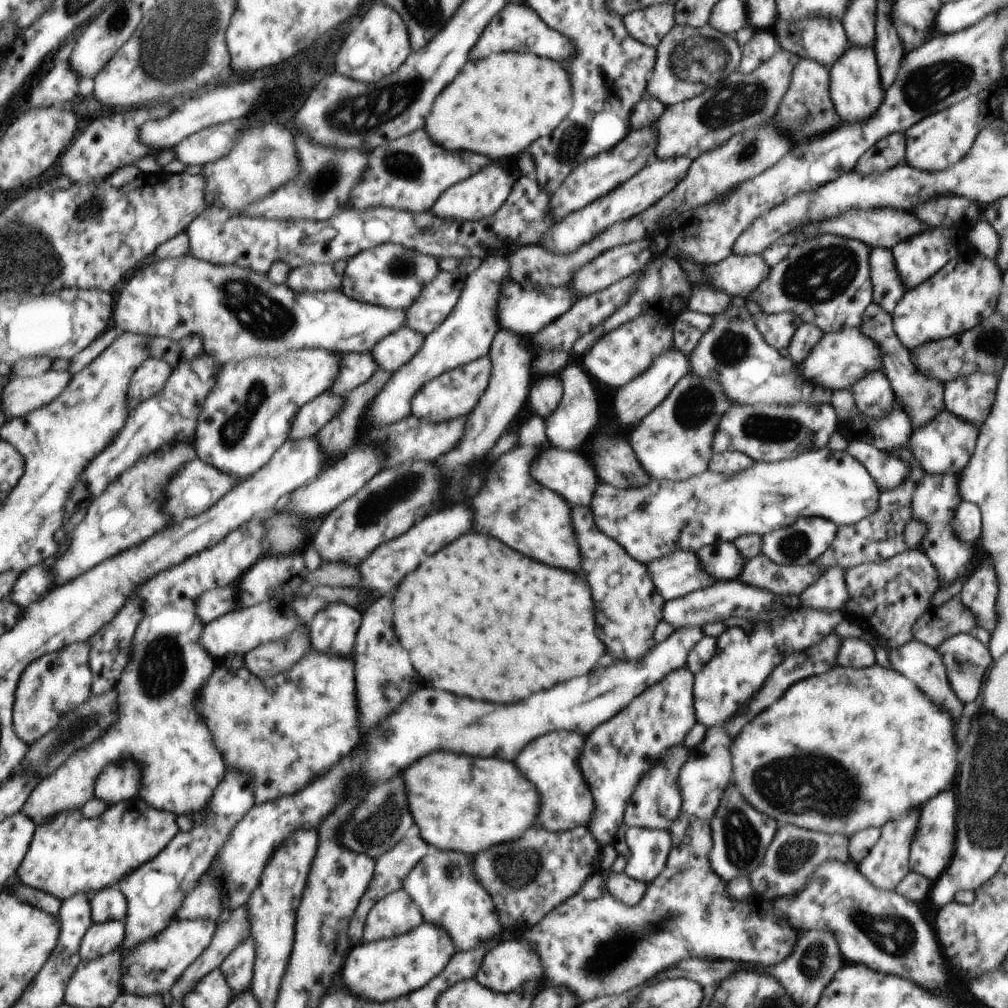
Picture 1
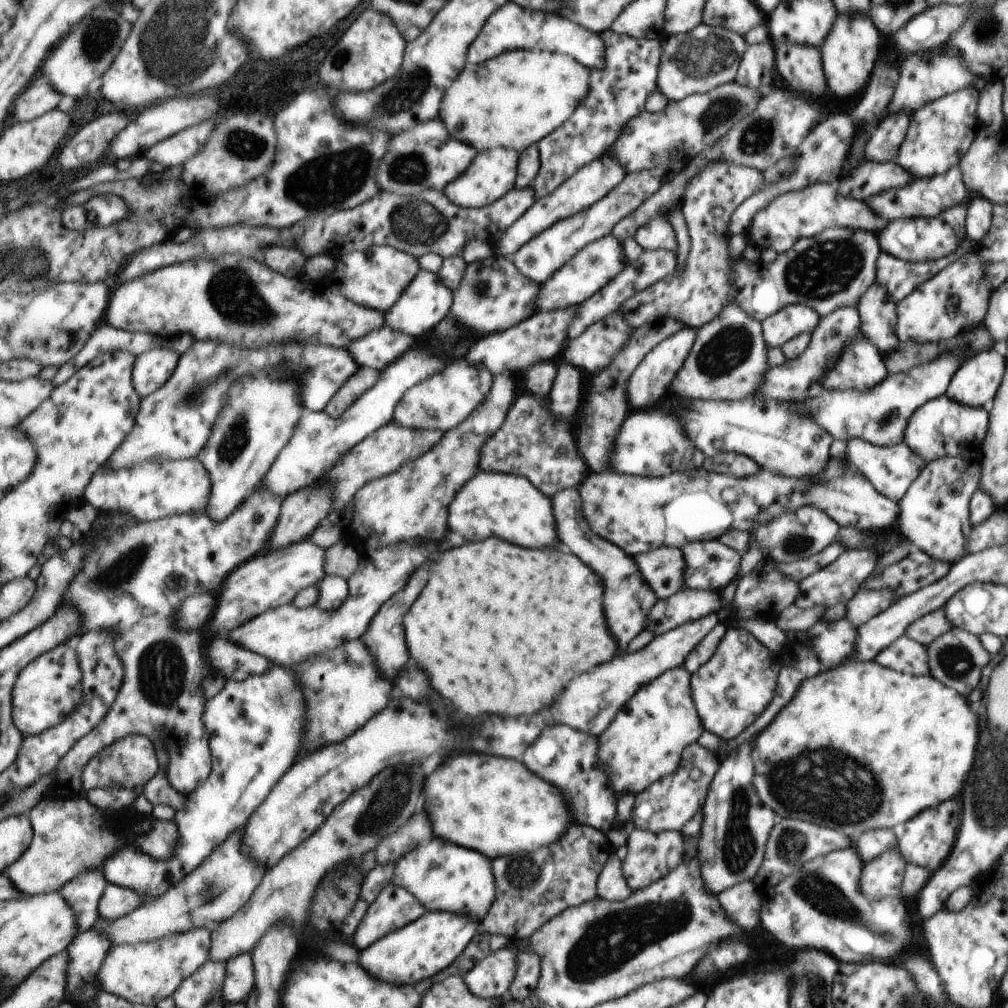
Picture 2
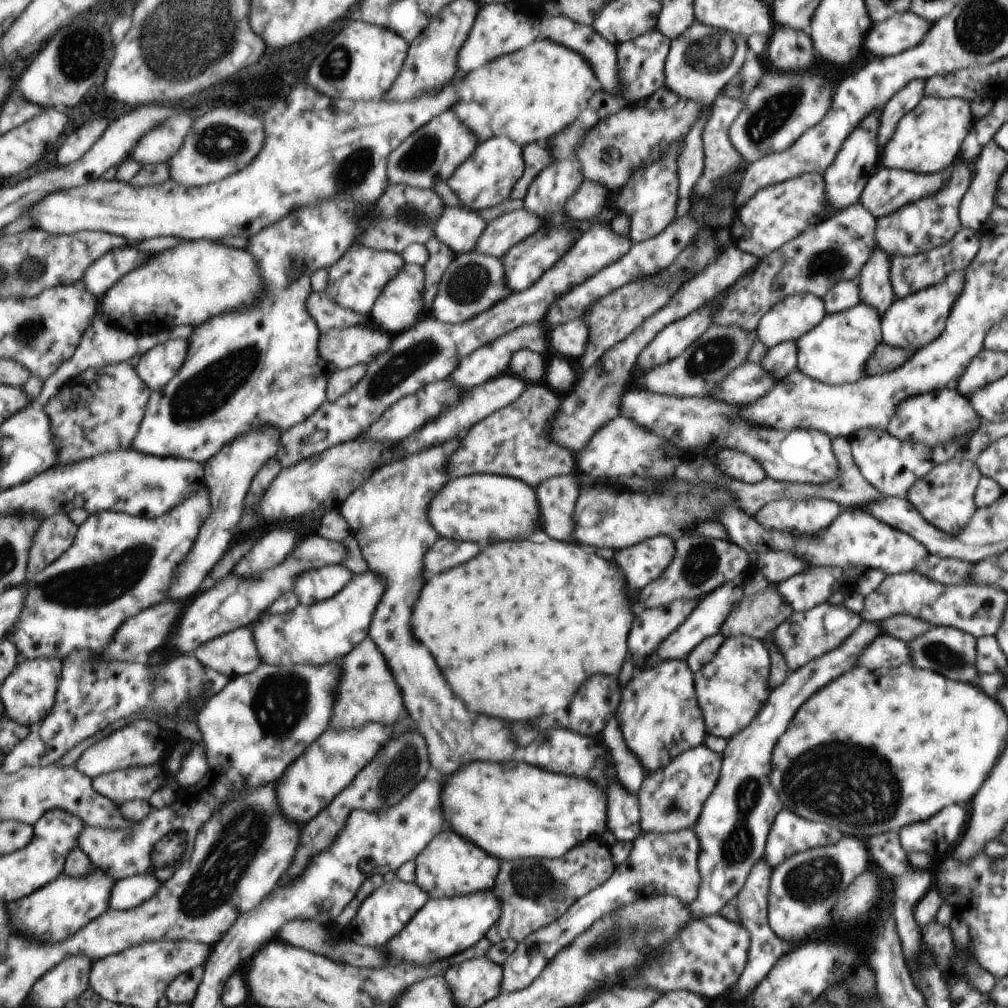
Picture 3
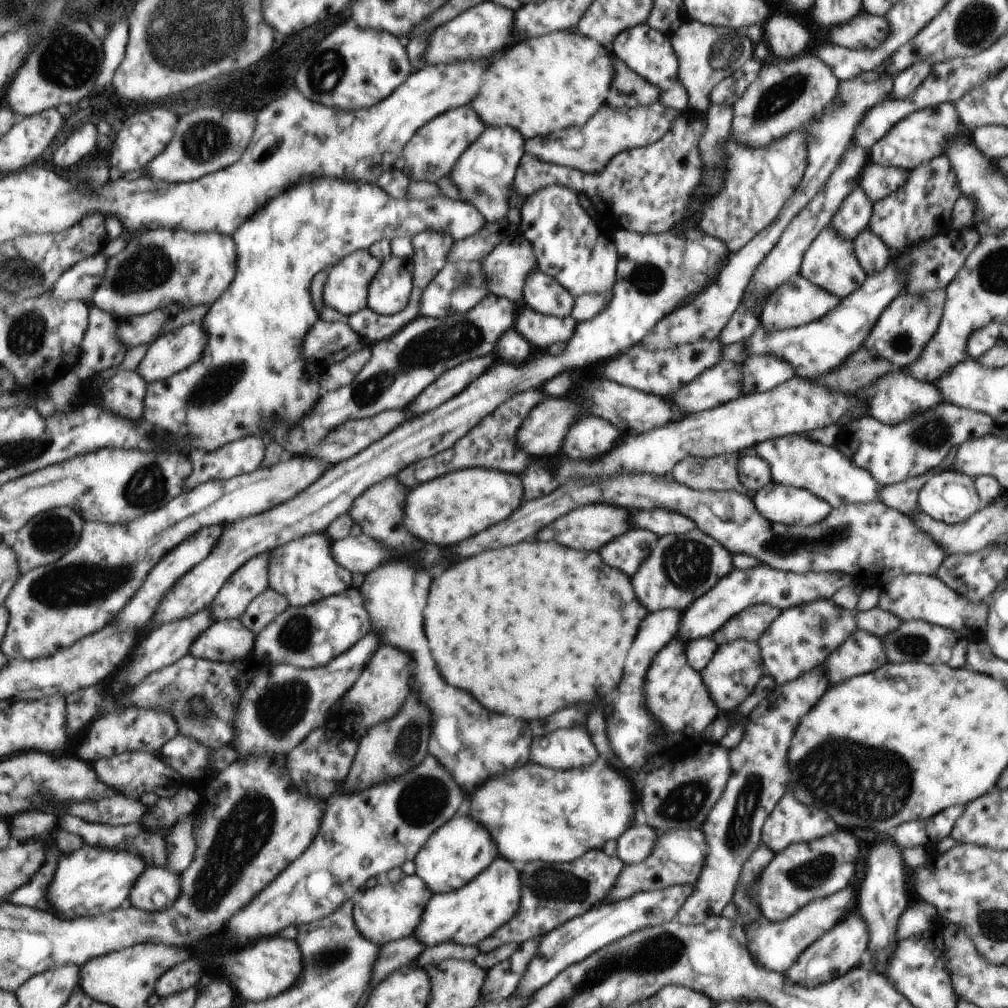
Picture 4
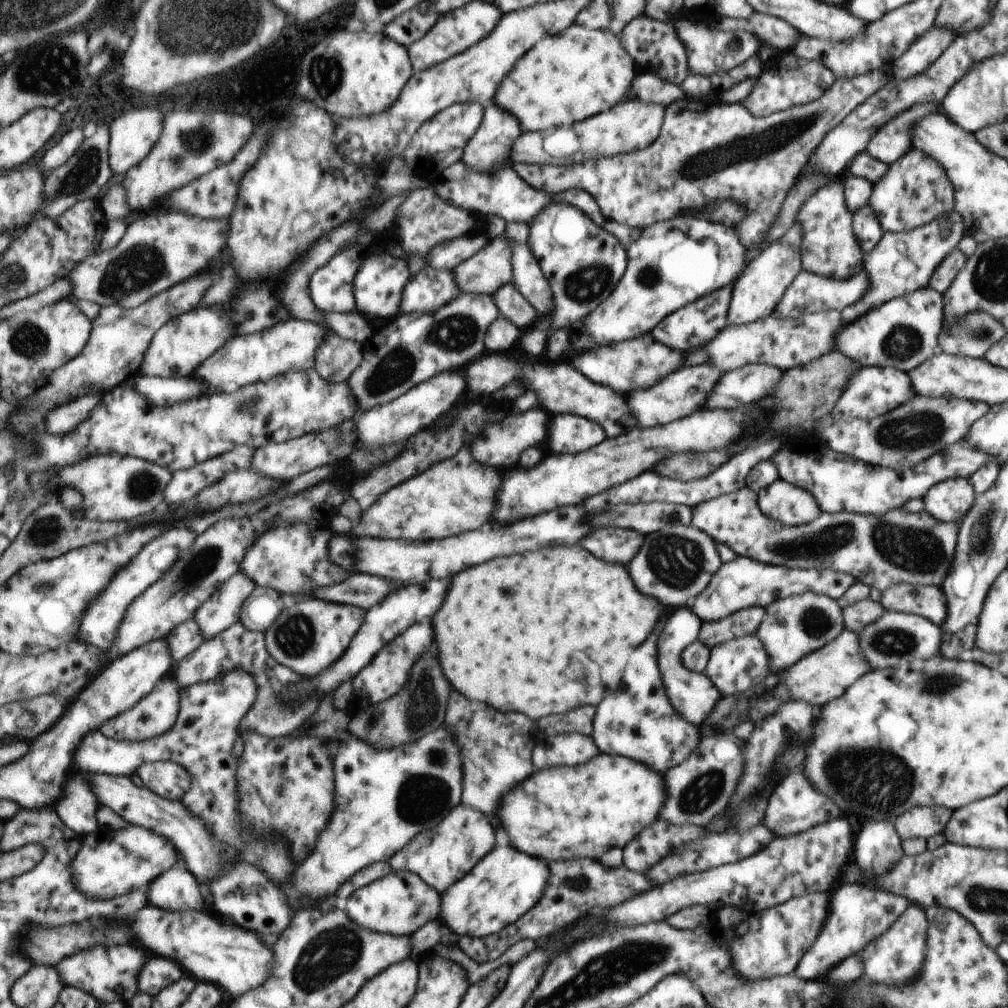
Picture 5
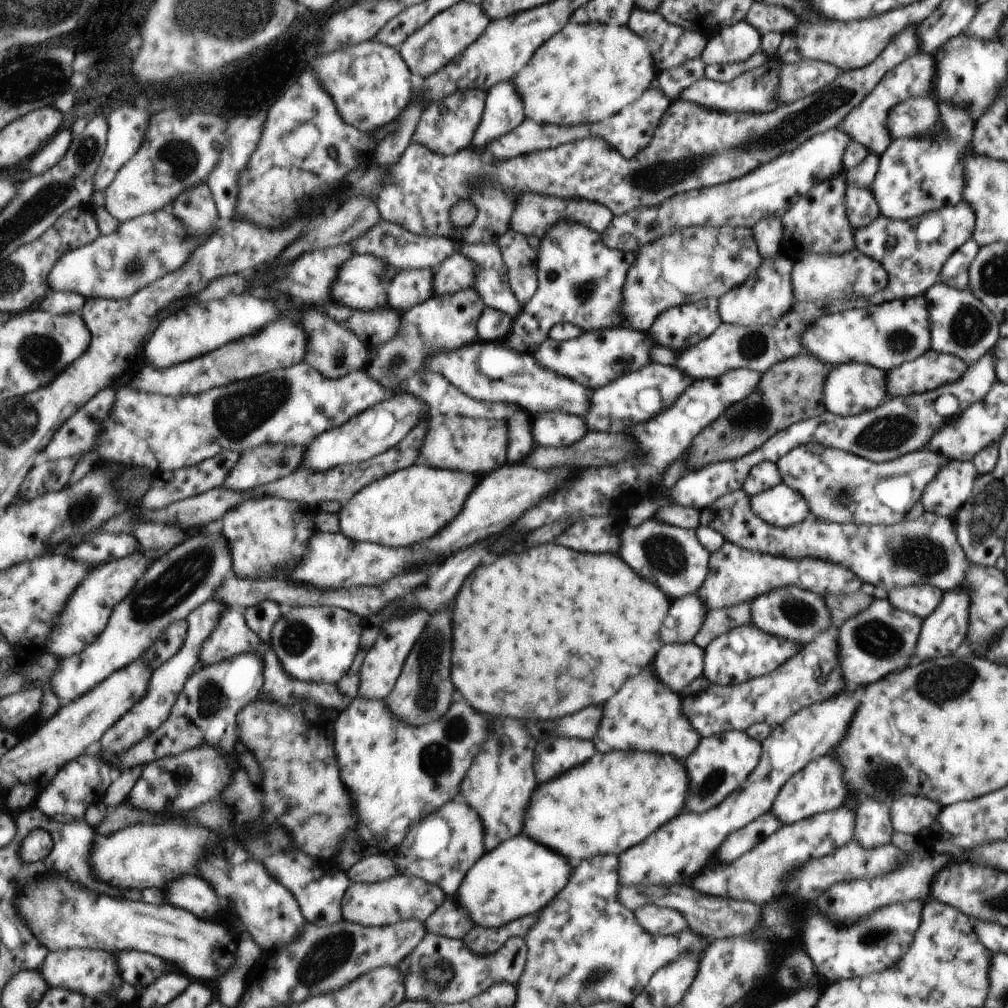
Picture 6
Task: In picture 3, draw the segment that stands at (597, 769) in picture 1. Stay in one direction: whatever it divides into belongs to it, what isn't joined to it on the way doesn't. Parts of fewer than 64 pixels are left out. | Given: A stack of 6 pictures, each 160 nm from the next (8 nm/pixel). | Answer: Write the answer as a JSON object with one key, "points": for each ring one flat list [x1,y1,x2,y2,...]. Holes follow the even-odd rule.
{"points":[[662,661,649,669,641,668,623,690,623,706,619,706,615,720,621,724,625,746,647,772,669,765,679,754,702,744,707,734,694,692,693,672,684,661]]}

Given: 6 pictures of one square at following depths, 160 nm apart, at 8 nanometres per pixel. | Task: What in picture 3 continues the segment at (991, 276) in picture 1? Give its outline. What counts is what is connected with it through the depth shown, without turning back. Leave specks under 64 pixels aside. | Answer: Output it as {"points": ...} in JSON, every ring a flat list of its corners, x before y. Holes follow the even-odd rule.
{"points":[[957,270,943,278,941,282,909,294,904,298,894,300,881,318,881,344,886,343,891,347,917,350,935,341,944,330,952,306,962,294,963,270]]}

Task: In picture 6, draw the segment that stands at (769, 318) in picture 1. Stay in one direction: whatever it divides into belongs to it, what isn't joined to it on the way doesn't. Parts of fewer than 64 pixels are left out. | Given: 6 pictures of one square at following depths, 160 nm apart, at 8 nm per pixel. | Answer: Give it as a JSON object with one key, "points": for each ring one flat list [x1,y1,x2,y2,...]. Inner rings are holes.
{"points":[[855,248,842,255,820,255,815,252,803,252,803,254,796,256,789,273,791,295,793,298,791,305,793,306,795,302,801,304,803,318,809,318,809,316,813,318,805,326,805,330,803,330,805,332,807,327,821,316,835,314,846,309,858,309,875,305,875,302,871,302,871,298,875,298,875,294,883,294,883,290,887,290,889,278,891,276,883,270,883,267,876,260,871,260,867,255,862,255]]}

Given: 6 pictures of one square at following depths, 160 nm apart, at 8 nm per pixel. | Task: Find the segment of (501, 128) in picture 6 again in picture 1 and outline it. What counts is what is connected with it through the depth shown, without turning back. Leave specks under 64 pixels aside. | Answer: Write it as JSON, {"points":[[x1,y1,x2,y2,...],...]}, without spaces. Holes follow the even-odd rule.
{"points":[[490,161,487,166,481,168,476,174,457,182,457,186,451,186,436,201,431,209,431,214,435,214,441,220,457,220,463,225,467,220,481,221,499,209,499,206,506,202,509,197,509,188,513,184,513,176,507,174,501,166,497,166,494,161]]}

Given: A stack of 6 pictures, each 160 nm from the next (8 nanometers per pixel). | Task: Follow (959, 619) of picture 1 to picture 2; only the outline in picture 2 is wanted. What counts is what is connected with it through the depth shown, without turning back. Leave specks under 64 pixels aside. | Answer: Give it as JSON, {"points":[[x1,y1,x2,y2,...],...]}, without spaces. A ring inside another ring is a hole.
{"points":[[942,608,929,612,916,620,913,620,911,624,906,627,905,635,910,640,921,644,925,647,952,628,951,624,947,622,945,614,943,614]]}

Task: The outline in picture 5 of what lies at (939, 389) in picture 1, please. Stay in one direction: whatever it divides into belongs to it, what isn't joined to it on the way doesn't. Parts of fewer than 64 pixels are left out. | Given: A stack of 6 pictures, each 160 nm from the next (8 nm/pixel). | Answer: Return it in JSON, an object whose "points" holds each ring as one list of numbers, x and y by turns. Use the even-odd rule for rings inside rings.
{"points":[[868,204,852,214,852,233,863,255,867,254,882,238,881,224]]}

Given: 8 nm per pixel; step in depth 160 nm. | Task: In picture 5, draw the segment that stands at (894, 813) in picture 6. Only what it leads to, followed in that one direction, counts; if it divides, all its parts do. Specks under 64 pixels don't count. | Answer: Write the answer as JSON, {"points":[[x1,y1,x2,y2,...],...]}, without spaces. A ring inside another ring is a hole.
{"points":[[940,806,915,807,906,810,895,820,895,832,903,840,924,838,939,834,946,828,952,810]]}

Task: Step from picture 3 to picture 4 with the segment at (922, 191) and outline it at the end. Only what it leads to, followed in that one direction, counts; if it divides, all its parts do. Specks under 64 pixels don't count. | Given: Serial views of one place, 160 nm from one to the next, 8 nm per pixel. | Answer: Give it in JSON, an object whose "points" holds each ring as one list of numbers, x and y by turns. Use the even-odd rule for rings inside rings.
{"points":[[867,161,861,168,858,186,873,204,897,190,901,184,905,184,905,176,907,171,901,168,878,166]]}

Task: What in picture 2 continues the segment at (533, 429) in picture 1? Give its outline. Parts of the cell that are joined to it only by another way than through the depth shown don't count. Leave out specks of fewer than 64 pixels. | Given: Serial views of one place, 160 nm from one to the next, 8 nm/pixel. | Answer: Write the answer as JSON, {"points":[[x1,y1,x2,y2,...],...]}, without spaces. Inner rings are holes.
{"points":[[479,472,466,484,458,490,455,506,451,506,451,522,447,522,449,530,461,534,465,542,497,536,523,548,559,546,558,540,555,540,558,536,551,502,533,488,527,478,501,472]]}

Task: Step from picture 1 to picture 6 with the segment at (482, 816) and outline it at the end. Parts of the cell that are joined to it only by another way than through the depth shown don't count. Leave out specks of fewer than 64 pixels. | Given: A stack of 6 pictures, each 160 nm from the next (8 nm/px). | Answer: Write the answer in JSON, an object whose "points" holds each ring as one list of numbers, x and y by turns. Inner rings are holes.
{"points":[[629,750,601,758,595,752,583,766,539,784,531,796,531,806,527,806,527,822,523,822,521,832,575,862,597,854,621,854,679,814,685,792,685,770,671,756]]}

